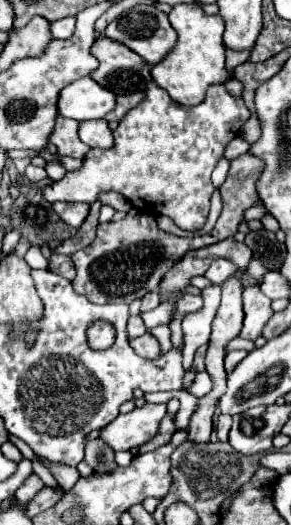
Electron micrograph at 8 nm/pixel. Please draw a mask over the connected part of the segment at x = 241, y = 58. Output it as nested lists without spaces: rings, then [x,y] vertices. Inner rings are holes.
[[[225,46],[225,54],[227,54],[227,68],[229,68],[229,72],[233,72],[233,68],[235,68],[237,64],[243,64],[243,62],[249,58],[251,50],[237,52],[237,50],[231,50],[231,48]]]

